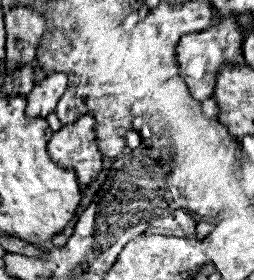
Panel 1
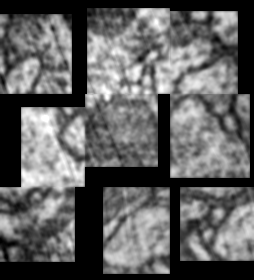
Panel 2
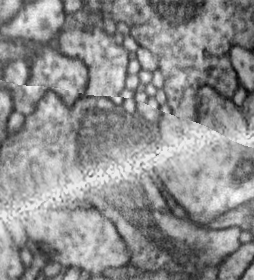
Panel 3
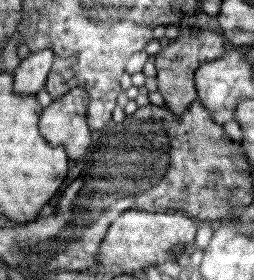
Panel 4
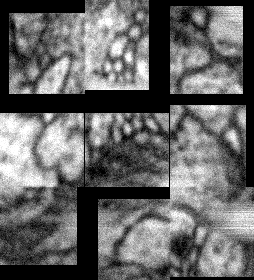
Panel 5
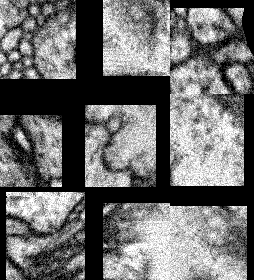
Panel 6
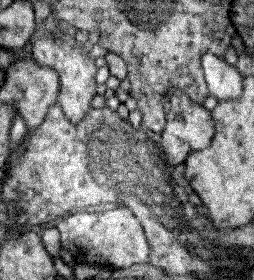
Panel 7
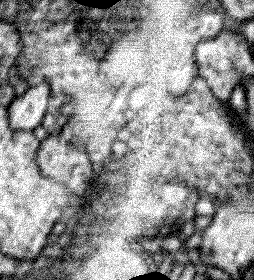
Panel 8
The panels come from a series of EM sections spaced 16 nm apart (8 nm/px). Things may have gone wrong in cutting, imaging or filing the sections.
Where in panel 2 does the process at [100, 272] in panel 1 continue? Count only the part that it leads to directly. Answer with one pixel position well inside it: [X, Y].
[141, 141]

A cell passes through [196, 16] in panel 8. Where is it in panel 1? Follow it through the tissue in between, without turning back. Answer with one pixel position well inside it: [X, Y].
[154, 36]

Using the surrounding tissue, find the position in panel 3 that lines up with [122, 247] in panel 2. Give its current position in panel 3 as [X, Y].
[109, 249]

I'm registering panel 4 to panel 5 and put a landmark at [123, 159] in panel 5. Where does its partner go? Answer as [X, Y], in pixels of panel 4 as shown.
[121, 137]

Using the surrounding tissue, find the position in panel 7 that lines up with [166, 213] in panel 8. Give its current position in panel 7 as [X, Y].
[88, 242]

